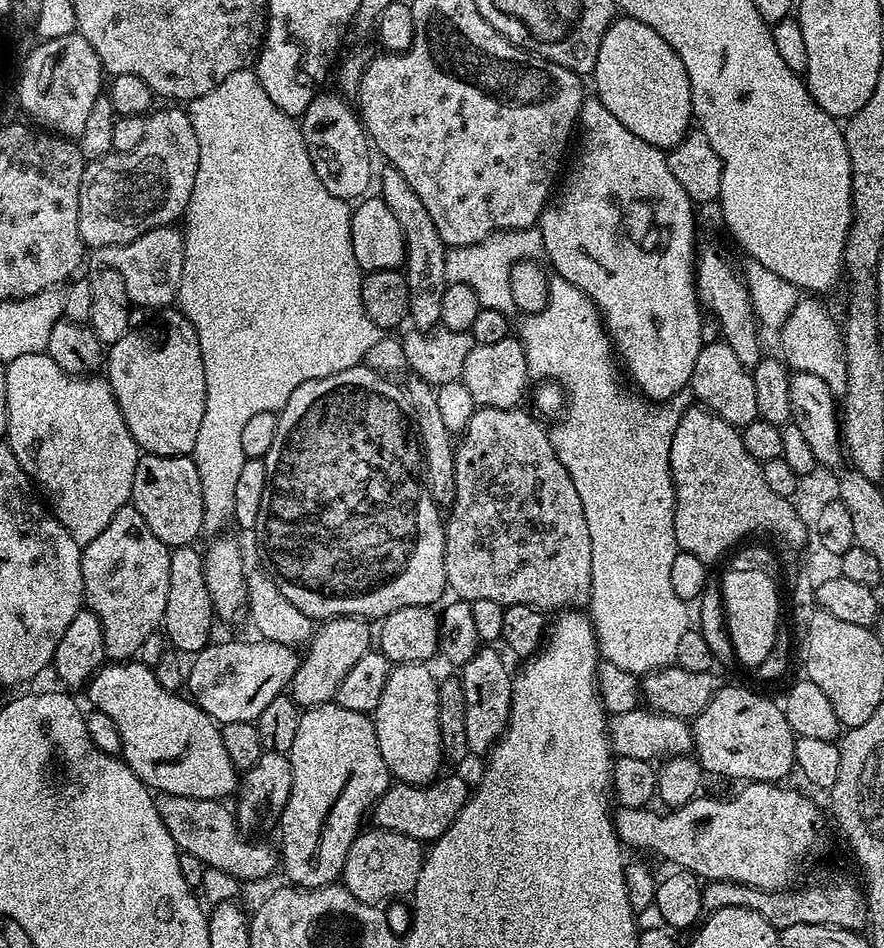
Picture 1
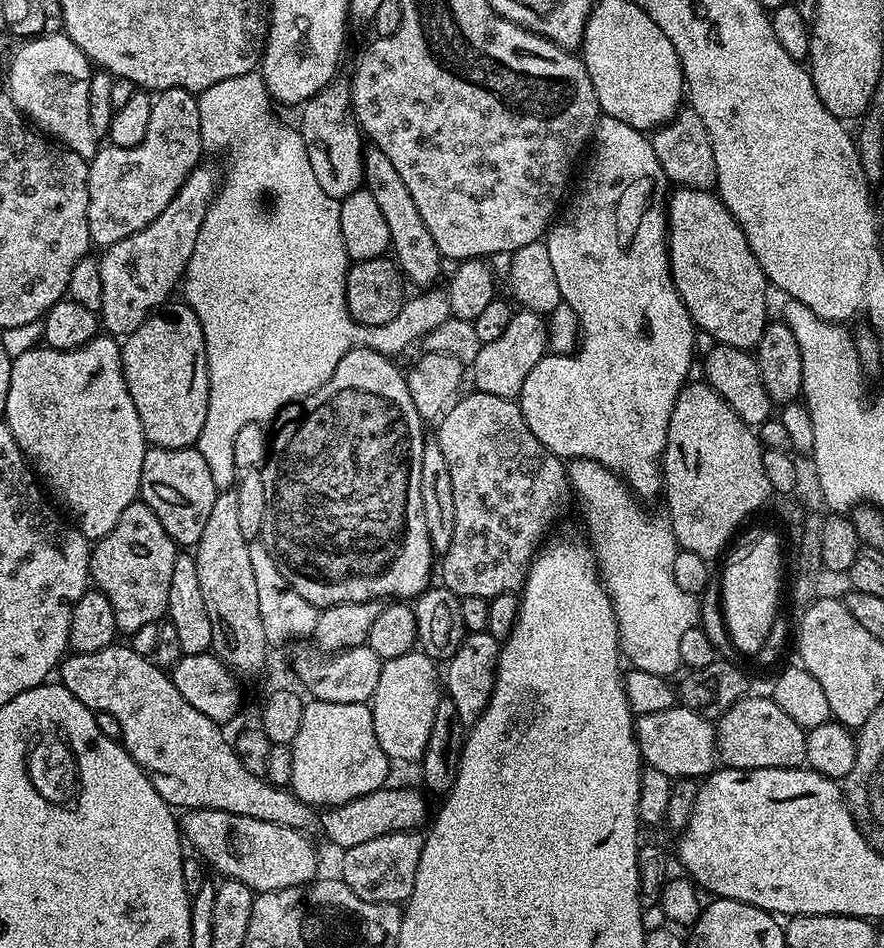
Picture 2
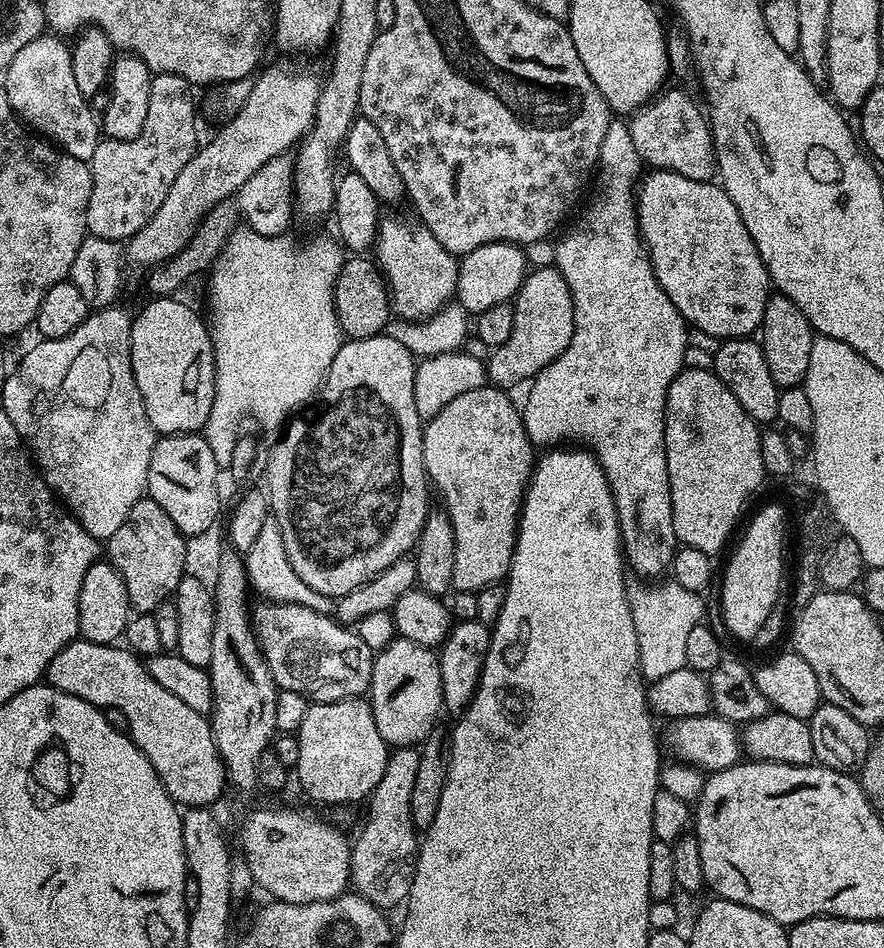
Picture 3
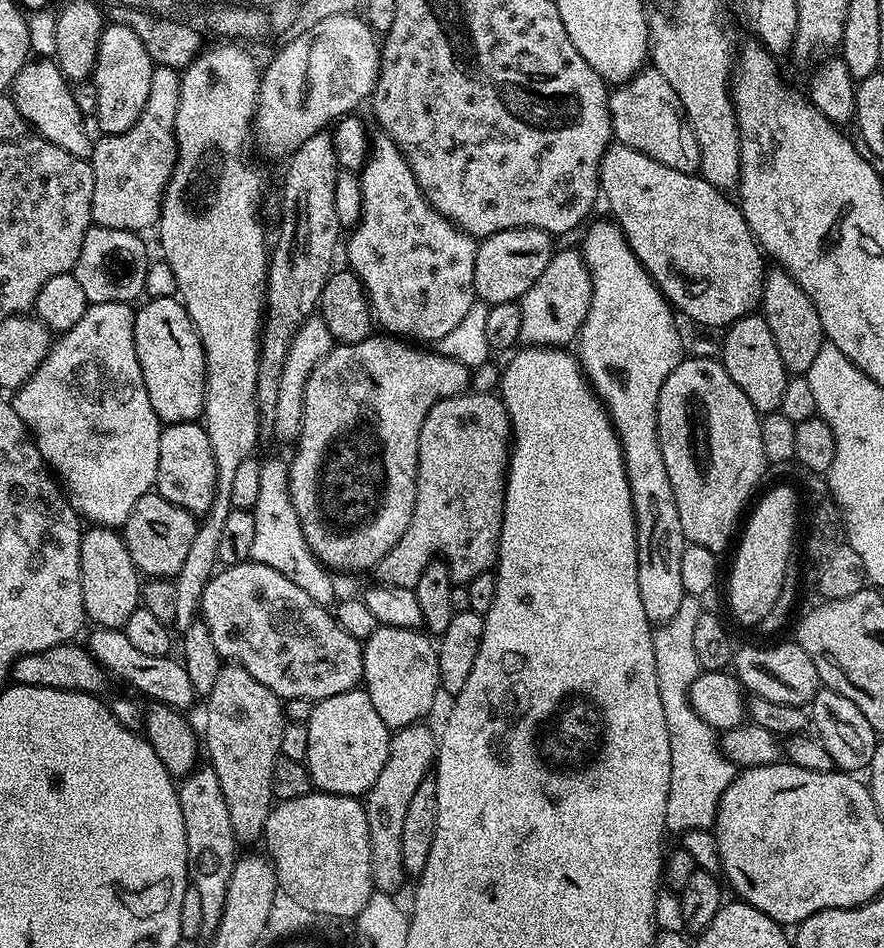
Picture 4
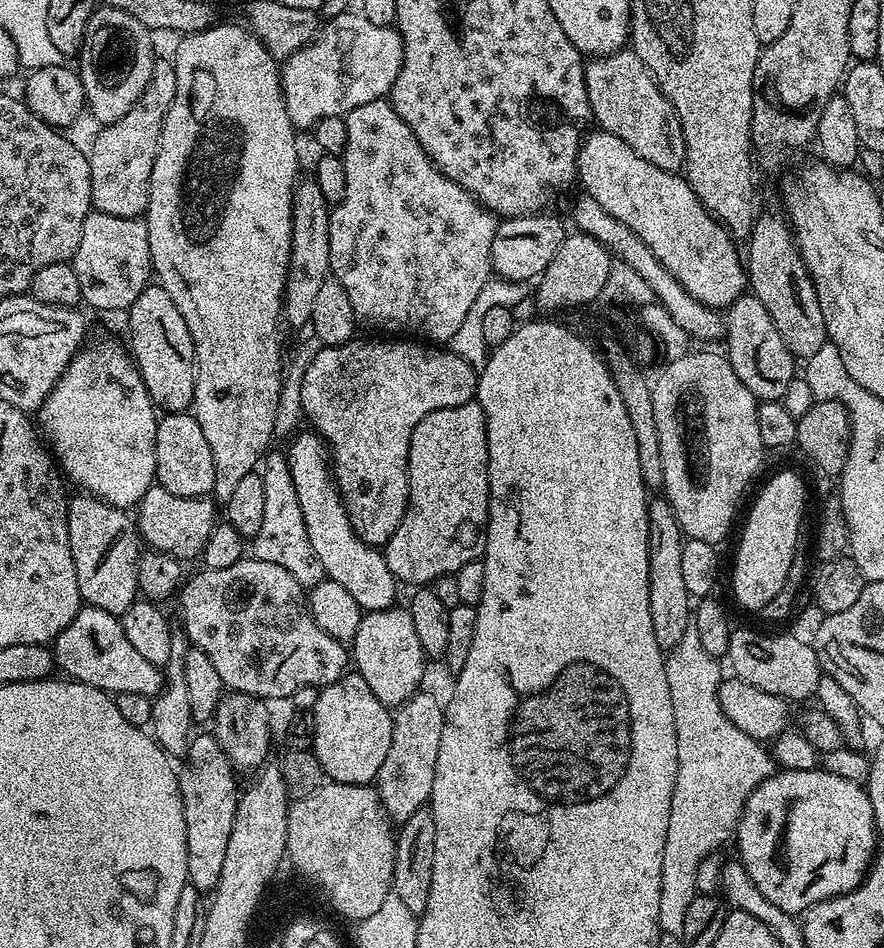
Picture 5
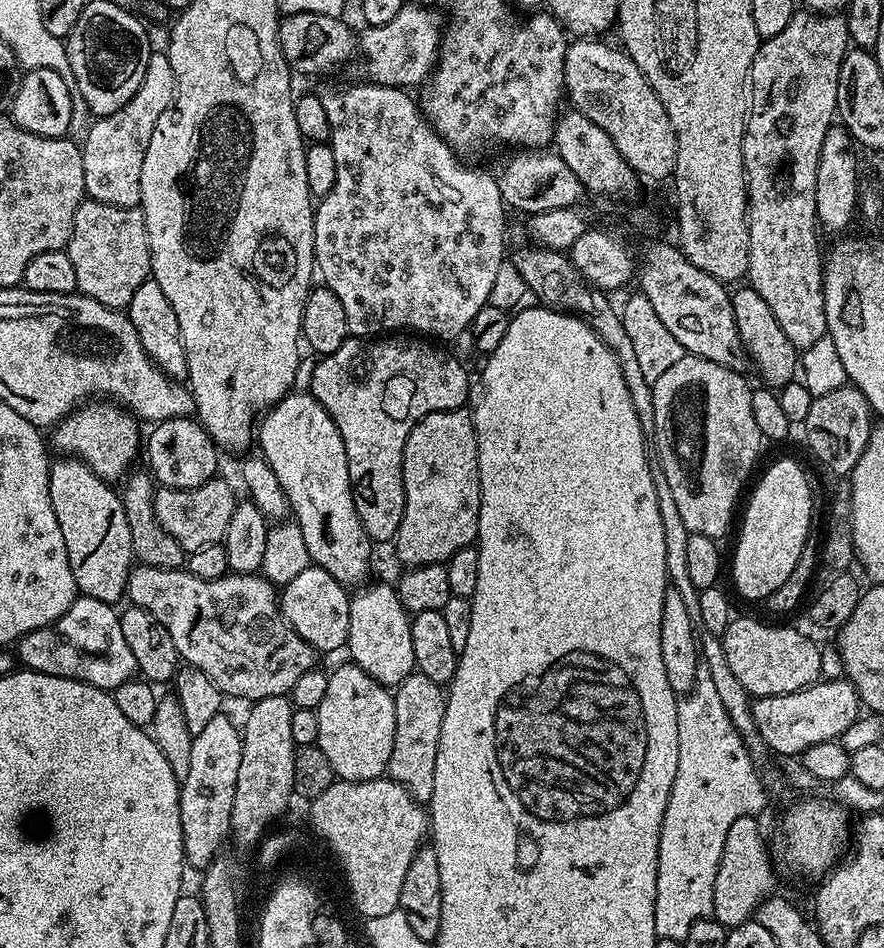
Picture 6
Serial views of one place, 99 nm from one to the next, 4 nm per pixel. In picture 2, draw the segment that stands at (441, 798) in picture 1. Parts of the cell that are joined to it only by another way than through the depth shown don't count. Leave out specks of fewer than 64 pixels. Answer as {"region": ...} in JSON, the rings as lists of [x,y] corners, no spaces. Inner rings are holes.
{"region":[[[385,786],[370,794],[362,794],[362,798],[354,798],[336,808],[325,807],[321,811],[324,813],[320,816],[320,828],[324,831],[325,838],[330,843],[337,844],[337,849],[340,850],[362,846],[362,842],[370,842],[370,838],[382,838],[382,834],[423,829],[430,820],[427,800],[429,797],[417,788]]]}

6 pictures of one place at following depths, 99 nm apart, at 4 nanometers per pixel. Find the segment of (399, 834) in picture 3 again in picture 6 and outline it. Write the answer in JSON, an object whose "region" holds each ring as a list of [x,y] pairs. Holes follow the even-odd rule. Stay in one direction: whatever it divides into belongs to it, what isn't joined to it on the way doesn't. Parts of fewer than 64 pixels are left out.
{"region":[[[414,671],[395,685],[394,750],[390,750],[387,775],[424,806],[434,794],[434,762],[438,758],[438,738],[442,738],[442,718],[446,714],[446,692],[430,682],[426,674]]]}

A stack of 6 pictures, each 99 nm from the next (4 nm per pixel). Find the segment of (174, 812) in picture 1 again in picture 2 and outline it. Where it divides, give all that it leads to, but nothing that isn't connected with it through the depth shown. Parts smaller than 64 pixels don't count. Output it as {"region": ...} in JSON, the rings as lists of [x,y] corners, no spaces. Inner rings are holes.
{"region":[[[194,808],[185,811],[178,820],[185,841],[192,843],[191,850],[209,869],[213,868],[224,878],[241,880],[256,894],[262,892],[277,892],[287,888],[308,886],[317,879],[316,848],[307,840],[305,833],[299,828],[278,826],[274,822],[262,822],[258,818],[246,818],[238,814],[230,814],[222,810],[209,808]]]}

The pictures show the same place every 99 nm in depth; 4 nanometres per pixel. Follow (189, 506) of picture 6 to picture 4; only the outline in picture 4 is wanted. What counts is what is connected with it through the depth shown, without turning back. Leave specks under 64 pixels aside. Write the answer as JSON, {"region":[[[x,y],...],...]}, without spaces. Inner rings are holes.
{"region":[[[159,492],[142,494],[122,529],[126,550],[130,550],[136,571],[148,578],[175,578],[182,570],[182,562],[186,562],[186,554],[190,554],[197,523],[193,513],[174,506],[174,502],[166,502]]]}

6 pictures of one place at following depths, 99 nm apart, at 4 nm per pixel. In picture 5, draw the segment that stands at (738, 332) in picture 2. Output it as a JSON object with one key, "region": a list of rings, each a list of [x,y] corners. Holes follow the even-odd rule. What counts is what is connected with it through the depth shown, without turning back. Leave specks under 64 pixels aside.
{"region":[[[592,130],[585,135],[580,143],[576,172],[579,187],[584,187],[581,189],[586,195],[594,198],[594,202],[598,202],[606,214],[630,226],[630,230],[634,230],[634,234],[638,234],[638,238],[650,246],[650,254],[654,254],[654,258],[658,258],[658,262],[662,262],[662,266],[666,266],[666,270],[678,278],[681,286],[694,299],[709,308],[724,310],[745,293],[749,287],[748,274],[741,249],[740,252],[736,249],[737,241],[712,213],[705,210],[698,194],[694,194],[683,175],[658,170],[654,162],[646,162],[646,158],[634,154],[634,150],[630,150],[622,138],[603,130]]]}

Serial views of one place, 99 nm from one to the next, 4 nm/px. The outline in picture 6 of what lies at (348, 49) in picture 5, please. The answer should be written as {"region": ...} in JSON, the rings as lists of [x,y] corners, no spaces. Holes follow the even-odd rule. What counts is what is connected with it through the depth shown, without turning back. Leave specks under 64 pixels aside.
{"region":[[[412,2],[405,3],[404,8],[398,10],[398,18],[386,22],[386,26],[365,27],[364,33],[359,33],[359,47],[368,51],[367,79],[371,83],[408,90],[411,89],[411,84],[418,86],[428,79],[436,67],[442,39],[441,25],[436,25],[437,13],[429,8]]]}

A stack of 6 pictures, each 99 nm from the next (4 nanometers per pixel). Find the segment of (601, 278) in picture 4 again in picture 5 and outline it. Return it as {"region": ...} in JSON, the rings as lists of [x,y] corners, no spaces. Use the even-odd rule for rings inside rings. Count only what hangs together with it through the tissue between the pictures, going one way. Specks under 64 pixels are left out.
{"region":[[[667,499],[648,501],[648,557],[650,558],[650,622],[654,622],[654,638],[662,650],[671,650],[682,642],[692,622],[693,597],[686,590],[682,578],[682,546],[685,535]]]}

